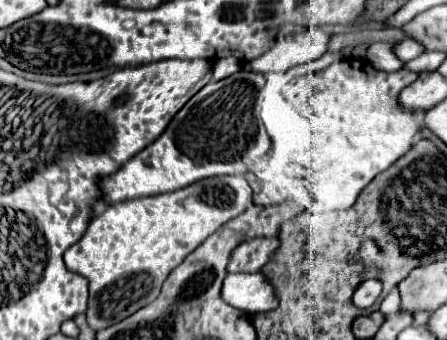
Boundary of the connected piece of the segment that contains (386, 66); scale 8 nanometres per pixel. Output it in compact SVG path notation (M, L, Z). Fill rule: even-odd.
M373 43L373 53L371 53L371 65L379 71L387 71L387 73L393 73L393 71L399 71L405 61L401 61L395 51L393 51L395 43Z

